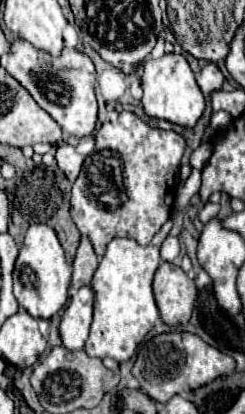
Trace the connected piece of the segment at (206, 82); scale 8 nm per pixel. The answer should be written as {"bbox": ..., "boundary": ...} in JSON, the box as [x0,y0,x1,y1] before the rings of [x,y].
{"bbox":[197,63,225,95],"boundary":[[[207,63],[201,71],[201,75],[197,77],[197,83],[199,83],[199,87],[205,95],[209,95],[213,91],[219,91],[223,81],[225,81],[225,77],[223,77],[223,73],[219,71],[219,67],[215,63]]]}

